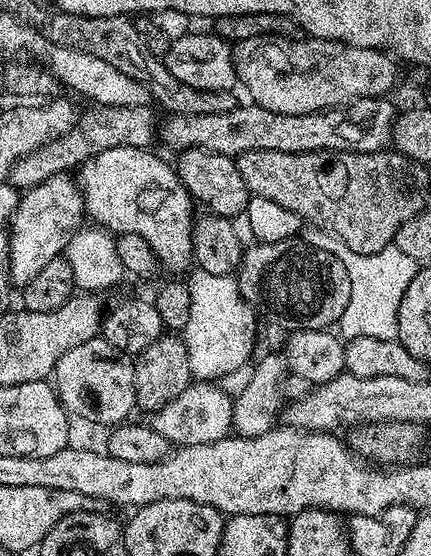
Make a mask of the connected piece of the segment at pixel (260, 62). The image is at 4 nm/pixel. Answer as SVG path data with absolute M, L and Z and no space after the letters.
M255 36L235 41L236 75L239 83L249 92L251 103L278 114L310 114L327 108L341 108L362 98L383 97L396 84L397 61L387 52L340 44L337 40L301 38L287 40L285 36Z

